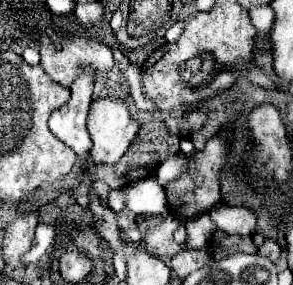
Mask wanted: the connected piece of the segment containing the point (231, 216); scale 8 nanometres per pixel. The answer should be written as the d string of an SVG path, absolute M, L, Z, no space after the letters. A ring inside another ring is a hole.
M217 203L211 207L209 217L217 225L217 229L221 229L227 235L253 235L257 229L253 211L245 207L231 207Z

